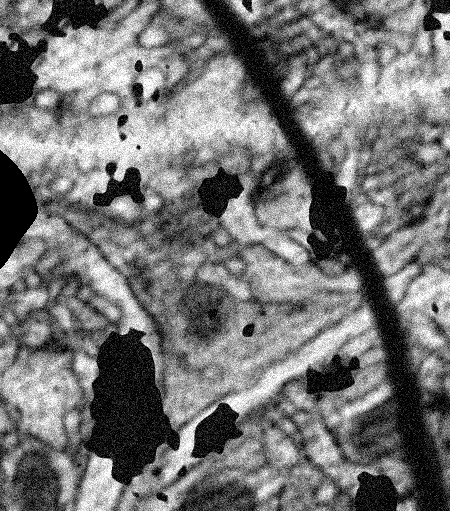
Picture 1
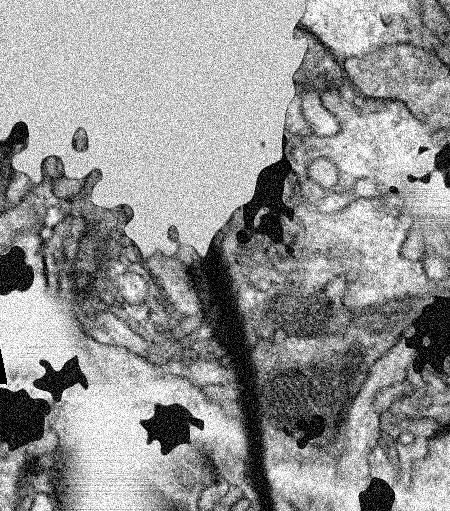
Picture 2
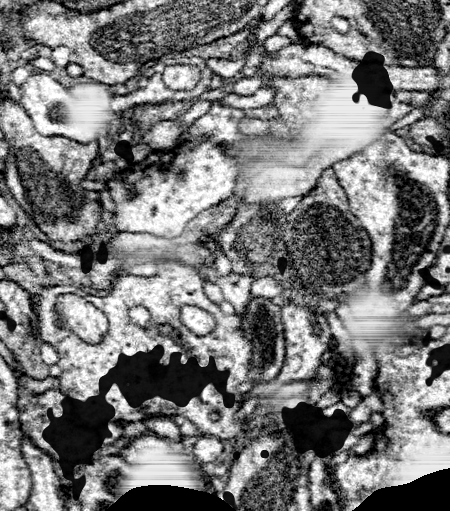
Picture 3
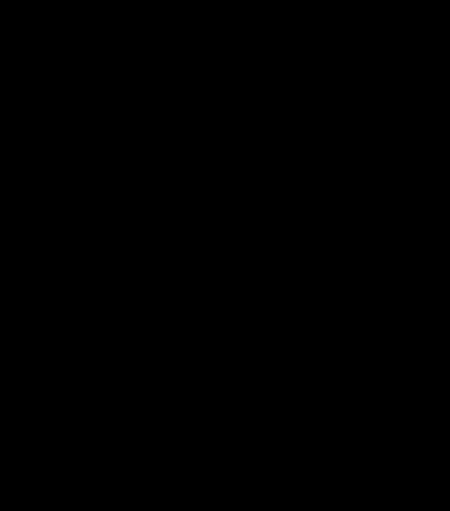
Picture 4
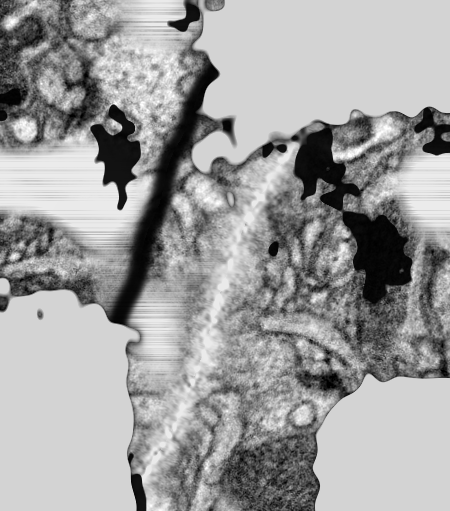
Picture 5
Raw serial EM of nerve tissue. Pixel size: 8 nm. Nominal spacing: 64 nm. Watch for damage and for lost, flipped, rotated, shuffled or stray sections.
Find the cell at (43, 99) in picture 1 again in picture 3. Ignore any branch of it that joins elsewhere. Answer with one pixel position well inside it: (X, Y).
(160, 424)

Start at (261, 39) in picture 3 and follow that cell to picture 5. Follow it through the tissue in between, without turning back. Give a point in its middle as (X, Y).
(341, 371)

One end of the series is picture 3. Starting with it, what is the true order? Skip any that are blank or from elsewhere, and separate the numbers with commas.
3, 5, 2, 1

